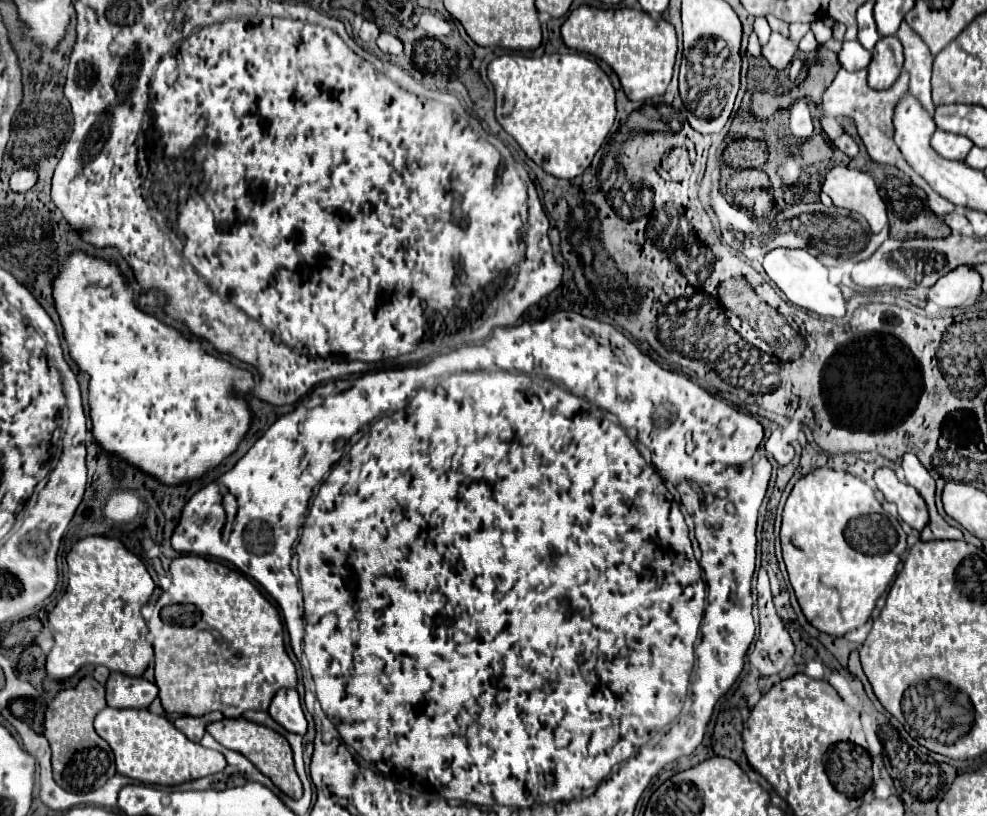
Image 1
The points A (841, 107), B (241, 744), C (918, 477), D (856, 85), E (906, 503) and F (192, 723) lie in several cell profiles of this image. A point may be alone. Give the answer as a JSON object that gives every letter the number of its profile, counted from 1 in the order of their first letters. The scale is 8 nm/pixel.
{"A":1,"B":2,"C":3,"D":1,"E":4,"F":5}

